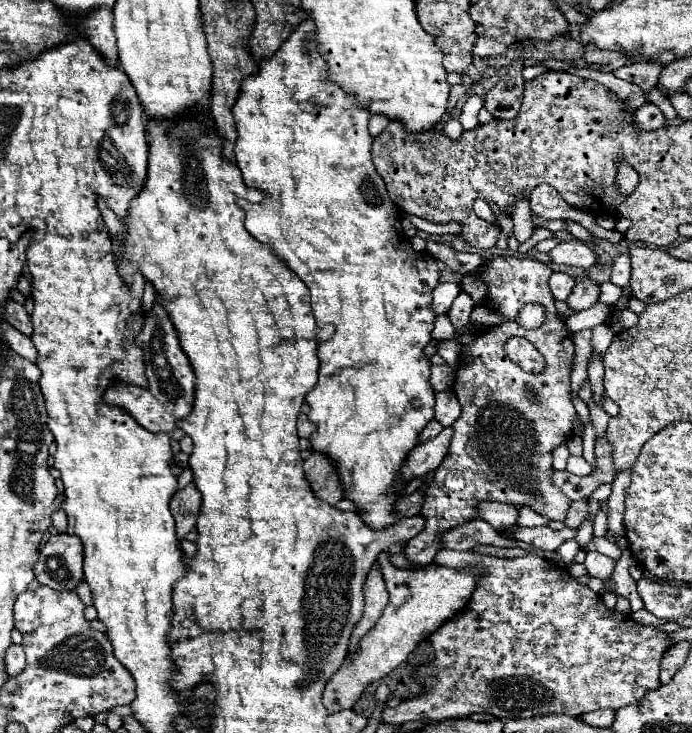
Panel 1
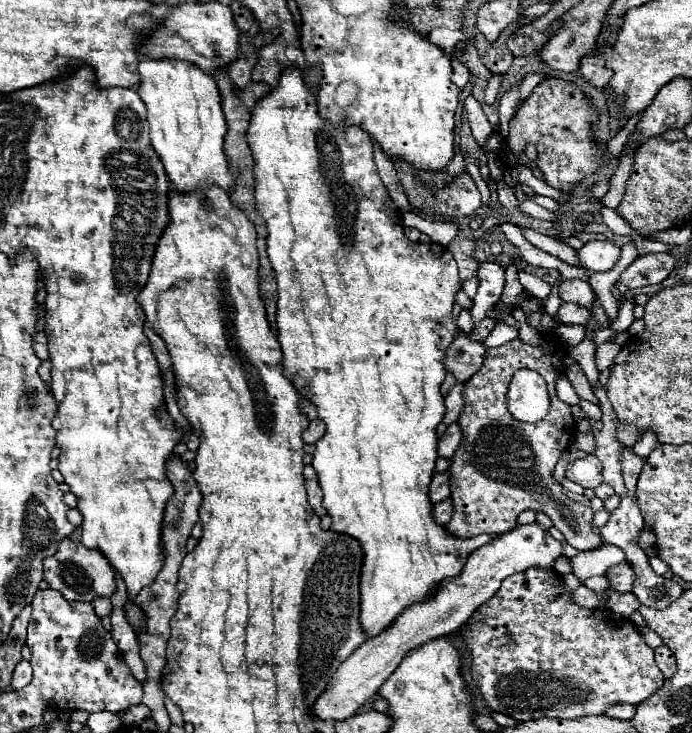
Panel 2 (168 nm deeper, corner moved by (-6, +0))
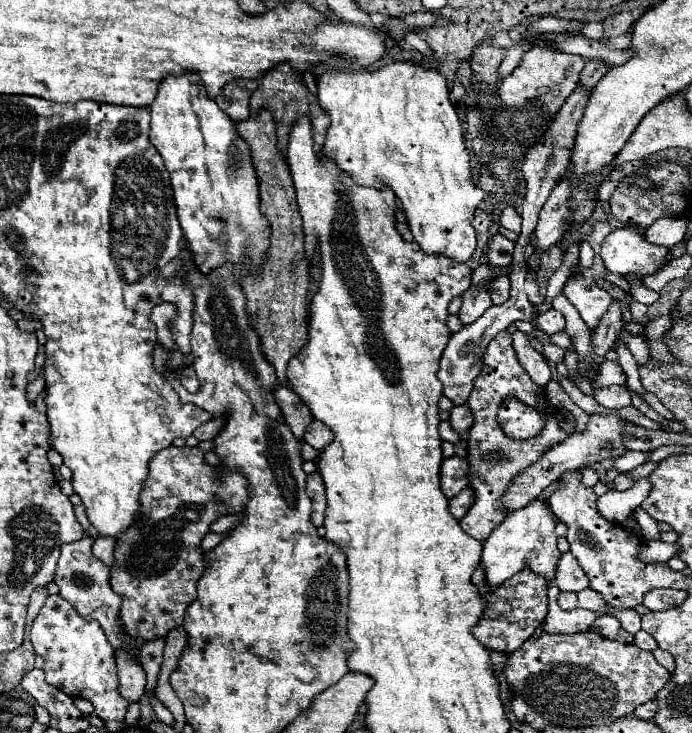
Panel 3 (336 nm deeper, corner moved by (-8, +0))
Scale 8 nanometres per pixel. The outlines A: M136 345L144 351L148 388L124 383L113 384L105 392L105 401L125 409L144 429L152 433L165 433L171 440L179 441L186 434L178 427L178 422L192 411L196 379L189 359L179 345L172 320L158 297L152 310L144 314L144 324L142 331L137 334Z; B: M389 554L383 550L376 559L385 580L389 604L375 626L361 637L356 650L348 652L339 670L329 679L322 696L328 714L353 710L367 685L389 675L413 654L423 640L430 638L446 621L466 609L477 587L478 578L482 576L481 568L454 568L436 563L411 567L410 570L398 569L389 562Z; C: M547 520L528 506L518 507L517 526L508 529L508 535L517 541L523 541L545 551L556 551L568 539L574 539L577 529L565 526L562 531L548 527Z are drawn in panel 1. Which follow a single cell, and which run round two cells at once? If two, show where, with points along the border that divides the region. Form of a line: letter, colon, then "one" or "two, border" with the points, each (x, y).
A: one
B: one
C: two, border (517, 526), (532, 526), (546, 526)

